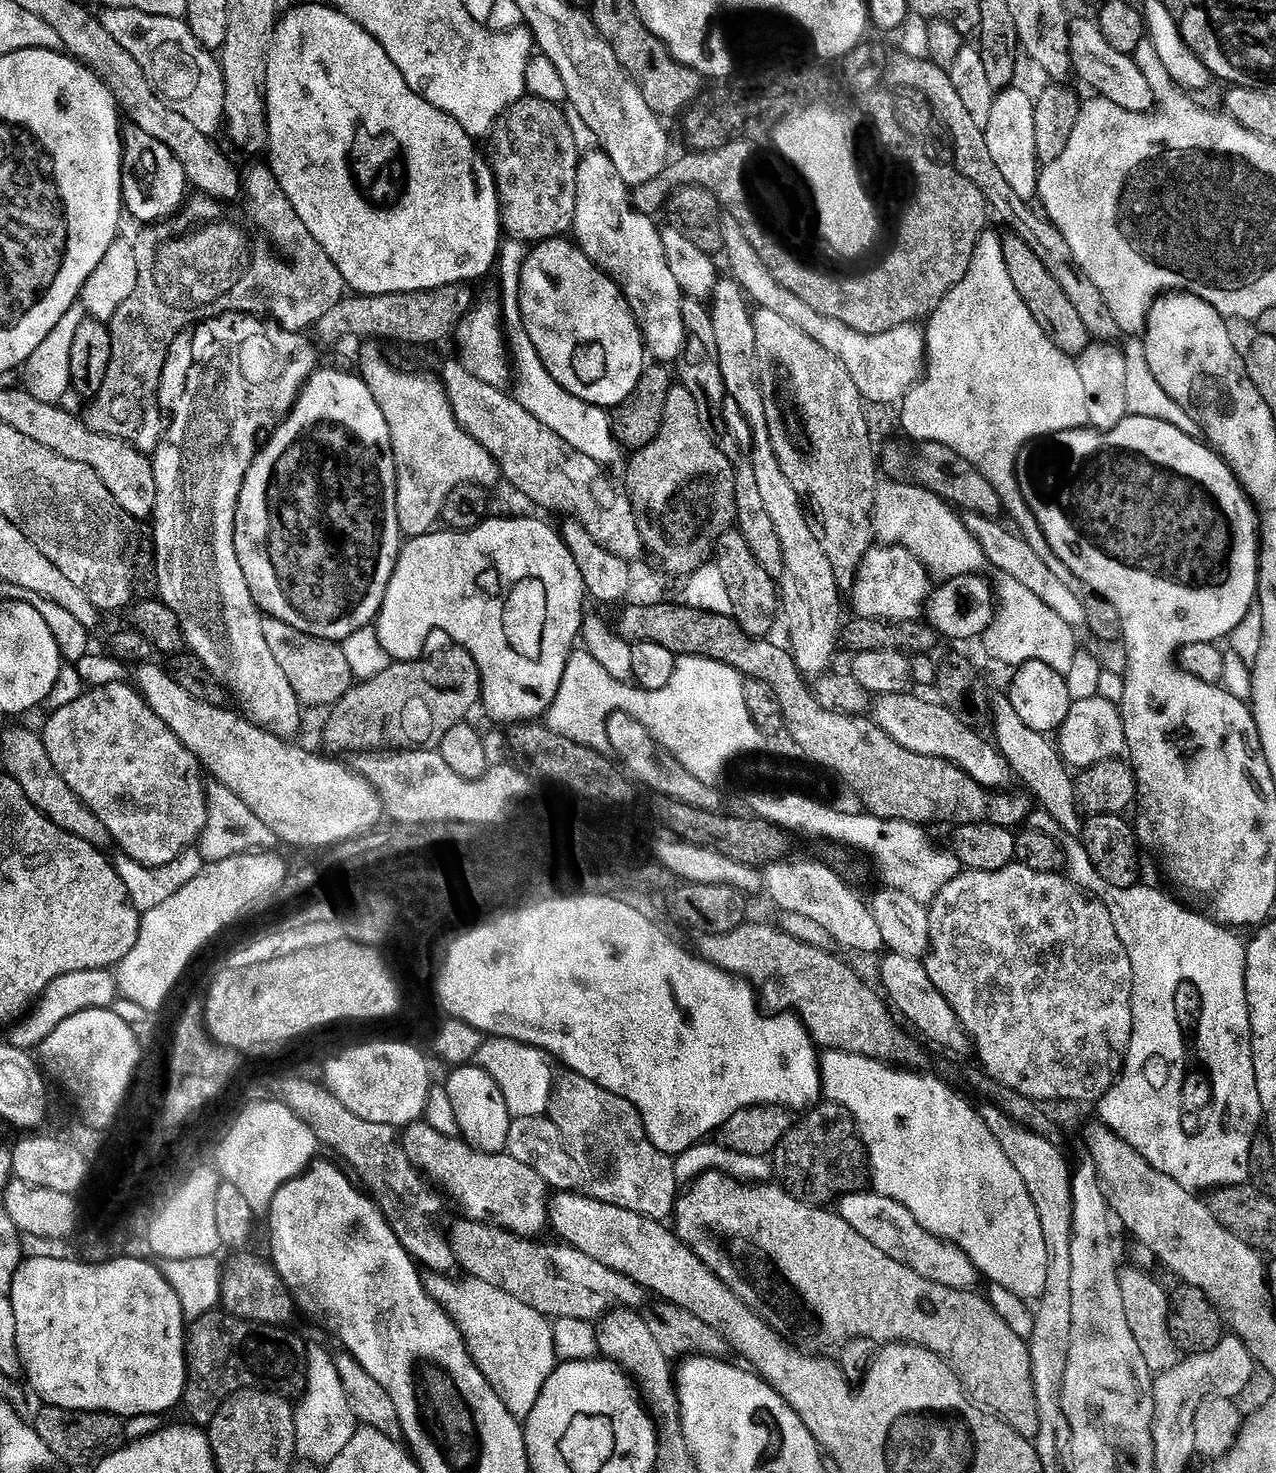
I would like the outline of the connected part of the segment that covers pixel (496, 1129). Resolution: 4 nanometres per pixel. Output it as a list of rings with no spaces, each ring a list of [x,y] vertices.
[[[456,1066],[449,1072],[452,1073],[448,1076],[446,1087],[464,1143],[480,1152],[504,1152],[514,1118],[508,1112],[502,1090],[498,1090],[498,1082],[494,1082],[486,1070],[475,1066]]]

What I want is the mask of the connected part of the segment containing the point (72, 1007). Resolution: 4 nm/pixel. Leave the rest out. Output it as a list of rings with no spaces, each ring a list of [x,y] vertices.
[[[95,968],[78,970],[74,974],[62,974],[49,982],[39,994],[30,1011],[23,1017],[25,1020],[13,1030],[10,1043],[14,1048],[39,1049],[40,1043],[50,1038],[50,1034],[54,1034],[54,1030],[58,1030],[58,1026],[62,1026],[66,1018],[74,1018],[74,1014],[82,1014],[86,1010],[111,1008],[117,999],[116,977],[111,971]]]

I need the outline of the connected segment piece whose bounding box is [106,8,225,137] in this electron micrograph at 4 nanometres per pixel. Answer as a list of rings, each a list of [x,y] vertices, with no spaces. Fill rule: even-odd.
[[[108,8],[106,14],[111,36],[130,58],[134,58],[134,62],[138,62],[138,66],[142,66],[142,74],[146,74],[164,105],[182,114],[182,118],[202,134],[215,137],[216,130],[225,123],[225,80],[219,61],[197,42],[187,21],[121,8]]]

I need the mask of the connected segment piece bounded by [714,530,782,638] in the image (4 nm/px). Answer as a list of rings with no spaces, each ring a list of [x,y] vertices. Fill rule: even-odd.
[[[725,530],[716,537],[714,563],[718,574],[722,574],[722,582],[726,582],[726,594],[730,594],[732,619],[746,630],[746,634],[767,637],[782,604],[778,584],[774,577],[762,570],[762,566],[758,566],[758,558],[750,554],[750,546],[746,546],[746,538],[742,538],[739,530]]]

